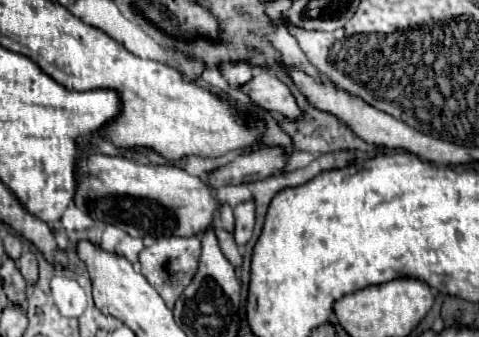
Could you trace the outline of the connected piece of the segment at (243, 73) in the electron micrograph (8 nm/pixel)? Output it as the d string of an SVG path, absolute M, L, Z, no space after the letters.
M223 63L221 71L223 71L223 75L229 79L229 83L233 87L239 87L239 85L247 83L253 77L253 67L249 63L235 63L235 65Z

